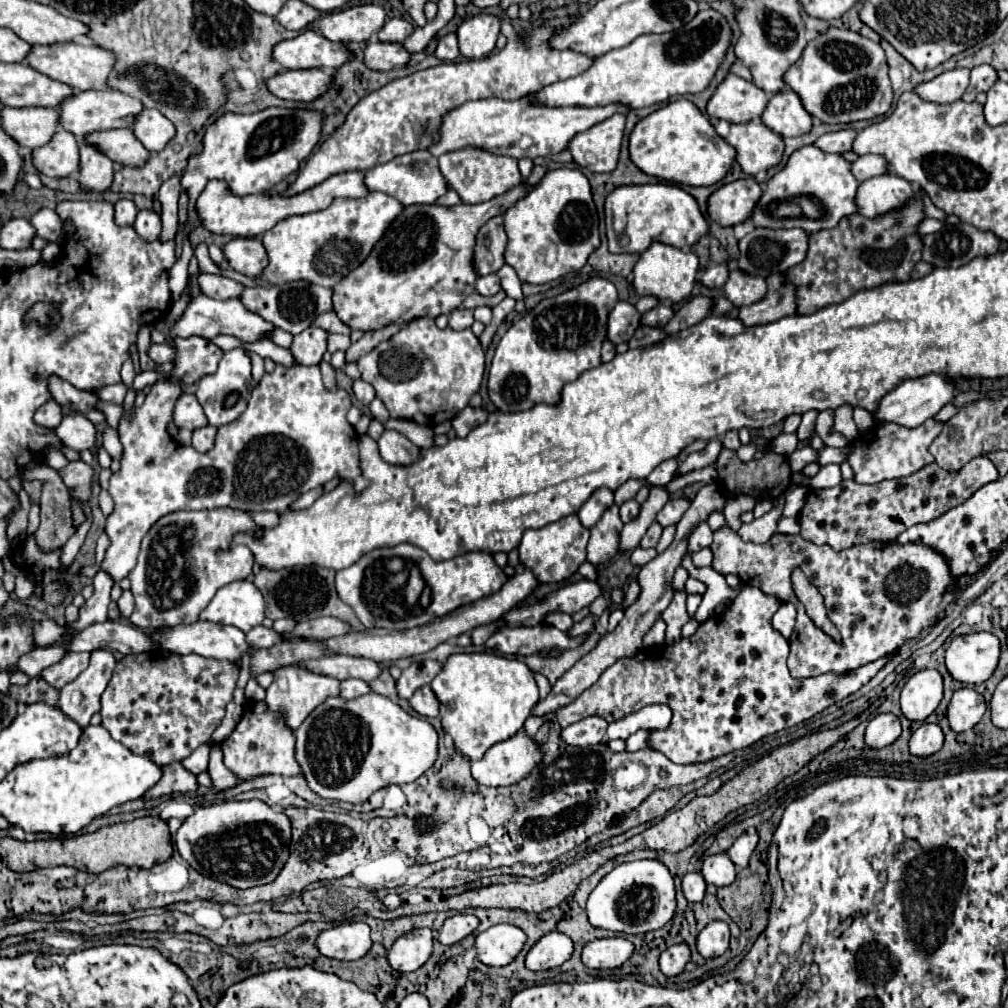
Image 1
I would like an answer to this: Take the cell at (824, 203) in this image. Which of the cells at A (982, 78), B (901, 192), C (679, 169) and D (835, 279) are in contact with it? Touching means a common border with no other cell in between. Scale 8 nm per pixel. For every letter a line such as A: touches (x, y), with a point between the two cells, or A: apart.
A: apart
B: touches (855, 196)
C: apart
D: touches (836, 225)

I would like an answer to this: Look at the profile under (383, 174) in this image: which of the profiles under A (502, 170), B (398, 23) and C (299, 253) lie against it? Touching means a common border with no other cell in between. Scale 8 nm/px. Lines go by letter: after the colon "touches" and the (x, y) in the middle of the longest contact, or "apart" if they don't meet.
A: touches (442, 173)
B: apart
C: touches (389, 195)

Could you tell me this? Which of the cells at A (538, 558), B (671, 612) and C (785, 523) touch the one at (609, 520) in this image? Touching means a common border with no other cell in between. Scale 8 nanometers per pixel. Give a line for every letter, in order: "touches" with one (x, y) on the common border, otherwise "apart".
A: touches (587, 544)
B: apart
C: apart

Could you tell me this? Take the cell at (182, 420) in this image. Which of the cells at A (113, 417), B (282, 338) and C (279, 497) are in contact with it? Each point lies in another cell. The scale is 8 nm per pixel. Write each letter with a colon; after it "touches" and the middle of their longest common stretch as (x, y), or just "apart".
A: apart
B: apart
C: touches (173, 407)

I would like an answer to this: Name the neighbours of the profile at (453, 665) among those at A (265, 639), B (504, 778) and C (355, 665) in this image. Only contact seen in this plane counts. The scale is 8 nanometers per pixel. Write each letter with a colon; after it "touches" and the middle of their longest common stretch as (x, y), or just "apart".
A: apart
B: touches (495, 744)
C: apart

